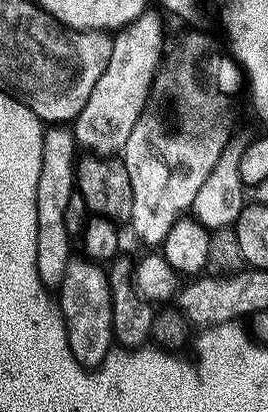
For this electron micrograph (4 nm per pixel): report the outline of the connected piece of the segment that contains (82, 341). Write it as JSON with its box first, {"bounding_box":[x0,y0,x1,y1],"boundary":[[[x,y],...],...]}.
{"bounding_box":[59,258,114,369],"boundary":[[[77,258],[66,270],[59,295],[59,311],[65,317],[71,354],[84,368],[100,369],[102,362],[114,351],[113,338],[113,285],[108,271],[92,260]]]}

